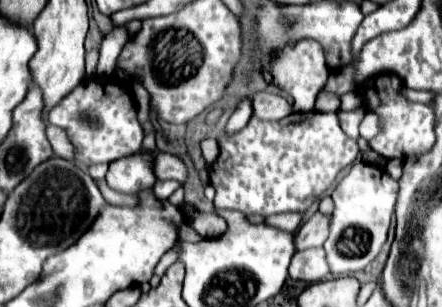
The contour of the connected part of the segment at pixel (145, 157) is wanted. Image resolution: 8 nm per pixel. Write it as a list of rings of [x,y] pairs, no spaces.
[[[140,150],[134,156],[124,156],[114,160],[106,174],[106,182],[110,188],[128,194],[152,188],[156,182],[154,152]]]

